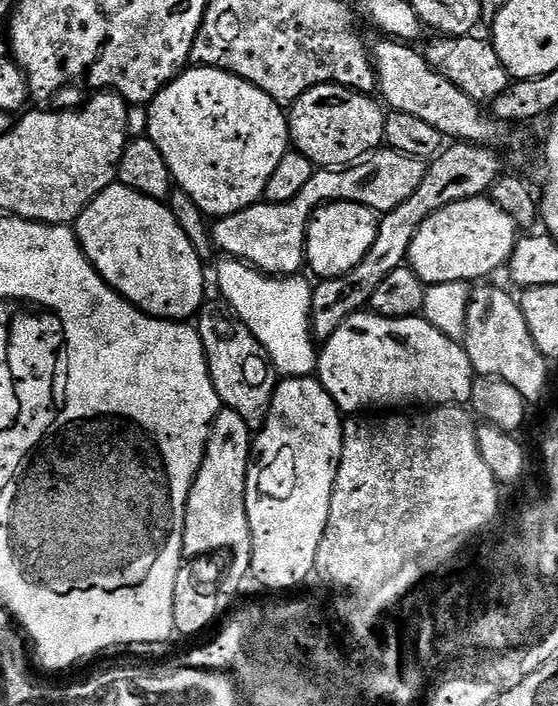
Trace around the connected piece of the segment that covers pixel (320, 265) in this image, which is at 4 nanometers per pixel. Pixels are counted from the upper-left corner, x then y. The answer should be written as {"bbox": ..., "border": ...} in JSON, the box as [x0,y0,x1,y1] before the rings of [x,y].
{"bbox":[307,200,377,278],"border":[[[338,200],[317,208],[312,214],[312,219],[308,221],[307,267],[312,267],[320,278],[345,276],[363,260],[370,246],[374,244],[377,223],[377,213],[364,204]]]}

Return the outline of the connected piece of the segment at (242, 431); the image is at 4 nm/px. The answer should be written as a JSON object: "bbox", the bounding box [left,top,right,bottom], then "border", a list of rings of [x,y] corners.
{"bbox":[182,407,253,580],"border":[[[221,407],[220,412],[214,418],[212,429],[208,434],[208,441],[204,450],[204,457],[200,463],[198,474],[192,483],[192,489],[188,492],[186,502],[186,518],[184,519],[184,533],[182,534],[182,550],[184,556],[195,558],[216,554],[225,548],[232,555],[232,561],[226,564],[226,576],[232,580],[248,580],[252,571],[252,535],[250,534],[250,522],[246,514],[246,478],[248,466],[252,454],[253,433],[242,417],[234,410]]]}

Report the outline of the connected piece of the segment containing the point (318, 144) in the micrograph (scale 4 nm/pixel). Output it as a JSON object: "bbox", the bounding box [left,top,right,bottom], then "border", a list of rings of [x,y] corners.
{"bbox":[286,84,386,169],"border":[[[319,84],[306,90],[286,112],[291,147],[310,158],[317,169],[342,168],[364,159],[384,144],[386,112],[372,99],[341,84]]]}

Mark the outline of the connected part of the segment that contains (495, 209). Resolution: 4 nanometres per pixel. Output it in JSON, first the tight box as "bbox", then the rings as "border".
{"bbox":[406,199,517,286],"border":[[[492,199],[454,202],[420,223],[408,246],[406,264],[414,269],[425,286],[458,280],[480,282],[495,268],[503,269],[507,265],[517,239],[516,223]]]}

